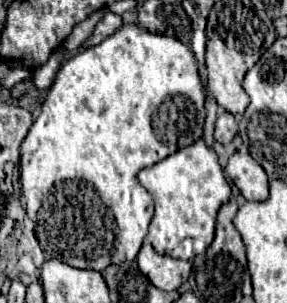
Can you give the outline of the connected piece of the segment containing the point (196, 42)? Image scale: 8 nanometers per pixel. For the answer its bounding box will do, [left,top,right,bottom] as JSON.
[190,30,206,81]

